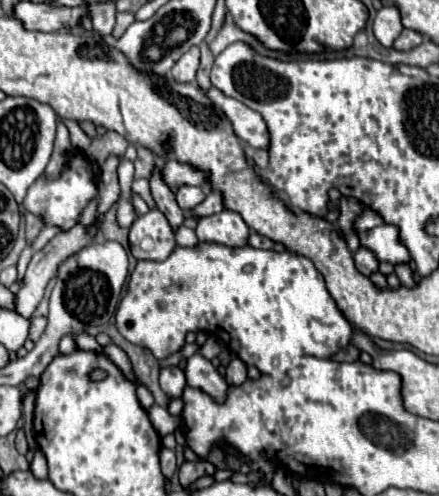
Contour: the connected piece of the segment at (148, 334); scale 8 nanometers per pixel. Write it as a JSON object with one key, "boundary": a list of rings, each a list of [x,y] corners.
{"boundary":[[[198,243],[194,247],[176,247],[166,261],[138,261],[134,271],[130,273],[128,289],[126,289],[126,293],[120,301],[118,311],[116,311],[116,327],[118,327],[122,337],[126,337],[130,343],[134,343],[138,347],[150,349],[150,353],[156,359],[166,359],[168,355],[176,353],[184,345],[184,337],[186,337],[188,331],[196,331],[196,333],[204,331],[204,333],[224,341],[230,347],[230,351],[234,351],[246,365],[254,365],[260,373],[268,373],[272,377],[278,377],[280,385],[286,385],[286,381],[288,381],[286,371],[292,365],[292,361],[302,359],[306,355],[312,355],[312,357],[318,357],[318,359],[328,359],[338,349],[350,345],[350,331],[352,331],[352,325],[344,319],[344,315],[338,311],[334,299],[326,291],[324,277],[316,271],[316,267],[312,265],[310,259],[306,259],[302,255],[294,255],[290,251],[284,251],[284,253],[262,251],[262,249],[254,249],[250,245],[246,245],[246,247],[222,247],[220,243]]]}

